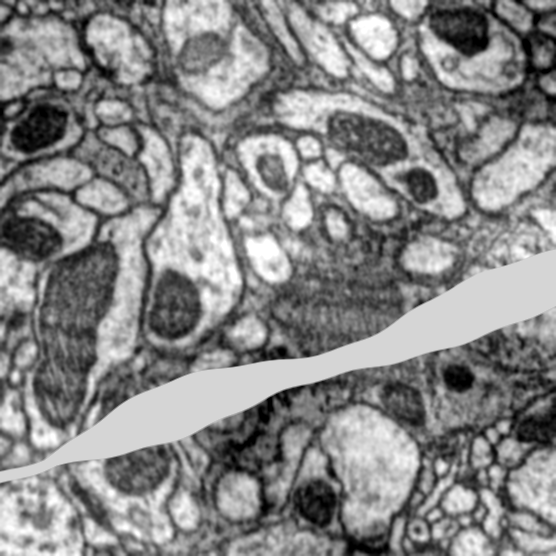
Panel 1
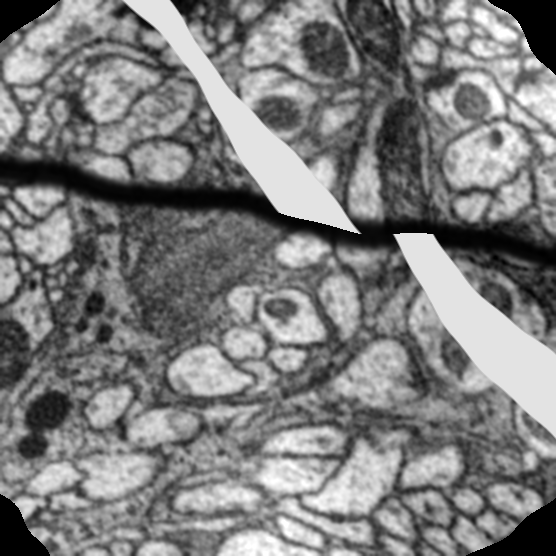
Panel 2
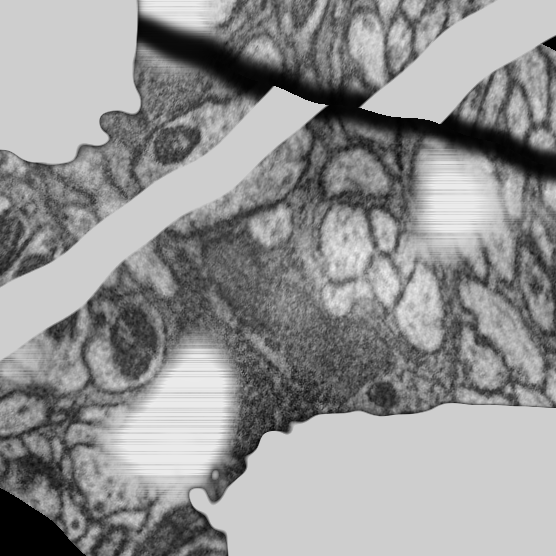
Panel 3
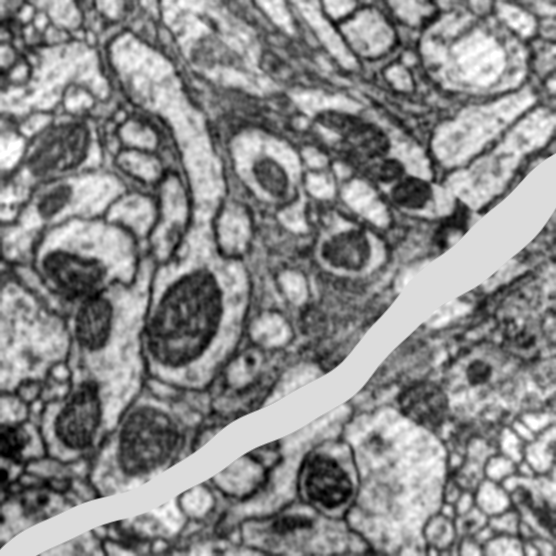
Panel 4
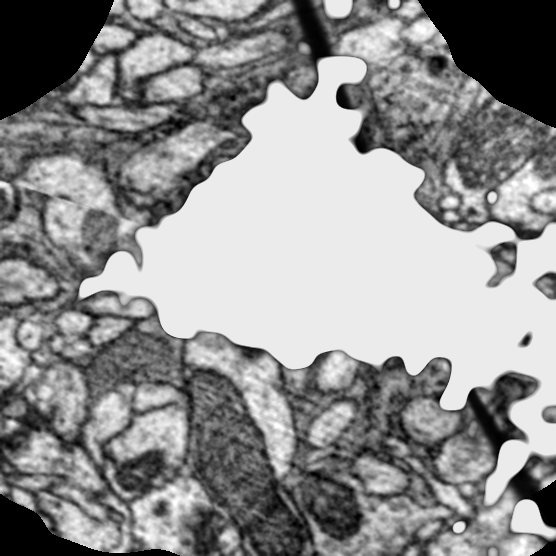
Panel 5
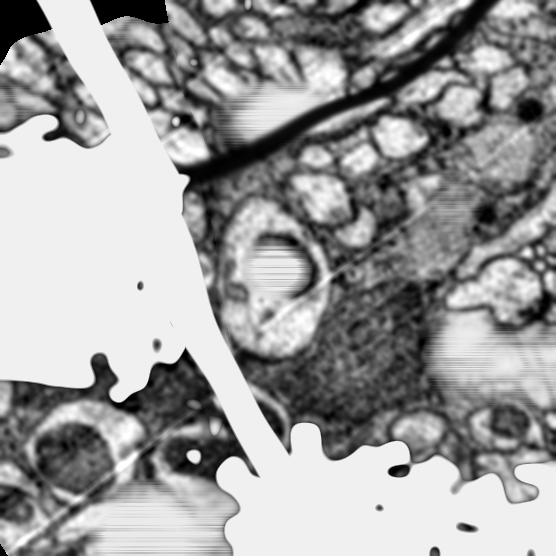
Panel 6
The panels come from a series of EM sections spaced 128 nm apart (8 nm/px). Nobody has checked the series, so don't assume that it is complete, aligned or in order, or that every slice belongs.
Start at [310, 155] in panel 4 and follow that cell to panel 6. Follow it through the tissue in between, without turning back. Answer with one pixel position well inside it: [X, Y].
[315, 156]

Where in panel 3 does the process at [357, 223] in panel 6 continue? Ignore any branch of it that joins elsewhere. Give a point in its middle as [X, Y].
[338, 301]

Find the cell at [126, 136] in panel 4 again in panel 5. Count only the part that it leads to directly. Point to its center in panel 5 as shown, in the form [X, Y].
[81, 321]

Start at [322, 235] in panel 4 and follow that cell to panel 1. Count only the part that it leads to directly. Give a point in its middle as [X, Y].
[336, 224]

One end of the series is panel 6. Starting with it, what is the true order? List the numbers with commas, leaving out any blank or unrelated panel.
6, 3, 2, 5, 1, 4

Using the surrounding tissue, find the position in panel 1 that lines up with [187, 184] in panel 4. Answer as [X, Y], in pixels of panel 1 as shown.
[181, 167]

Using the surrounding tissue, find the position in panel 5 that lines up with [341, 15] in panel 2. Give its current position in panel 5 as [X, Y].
[314, 546]

